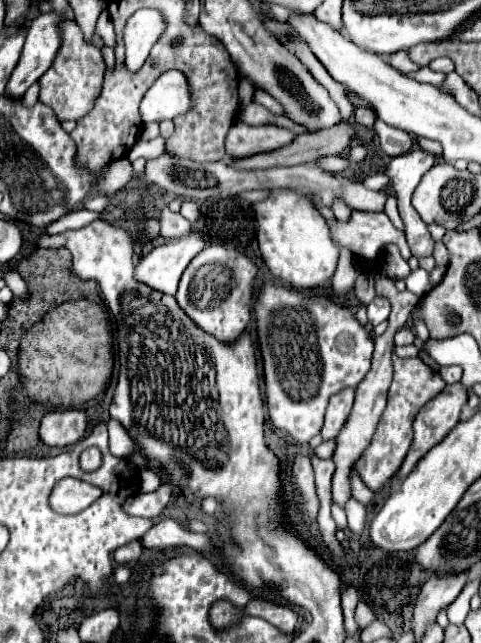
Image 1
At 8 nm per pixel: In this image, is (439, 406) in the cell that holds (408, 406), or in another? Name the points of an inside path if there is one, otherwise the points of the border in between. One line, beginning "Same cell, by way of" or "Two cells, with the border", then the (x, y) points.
Two cells, with the border (412, 446), (414, 440), (413, 424), (416, 420), (416, 415), (418, 415), (420, 409), (428, 401), (432, 401), (434, 397), (437, 397), (447, 385)

